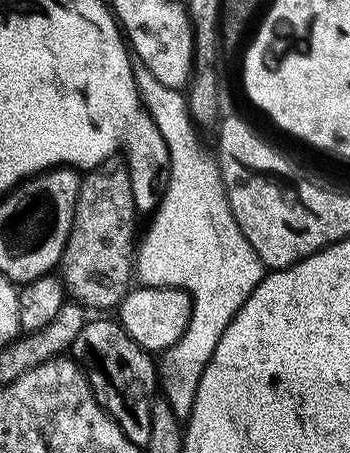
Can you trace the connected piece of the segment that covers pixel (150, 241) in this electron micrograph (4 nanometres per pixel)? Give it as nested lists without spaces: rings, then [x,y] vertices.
[[[140,66],[134,67],[133,77],[141,95],[141,103],[155,122],[159,134],[163,134],[163,142],[167,142],[171,158],[167,190],[157,211],[152,213],[150,220],[153,221],[146,232],[144,229],[135,252],[135,276],[146,288],[182,288],[193,300],[191,318],[187,322],[184,334],[179,338],[179,342],[172,344],[160,357],[161,388],[165,391],[162,392],[163,399],[169,403],[174,414],[185,422],[193,413],[201,375],[215,354],[215,346],[219,346],[219,338],[223,338],[223,330],[227,330],[231,318],[235,318],[235,314],[241,309],[243,302],[247,302],[255,286],[259,286],[259,282],[267,274],[267,269],[255,254],[251,242],[243,238],[235,218],[229,213],[221,172],[217,169],[216,159],[210,153],[209,156],[205,153],[205,148],[197,137],[199,132],[189,116],[186,93],[180,88],[163,86],[163,82],[159,82],[159,78],[151,74],[151,70]]]

